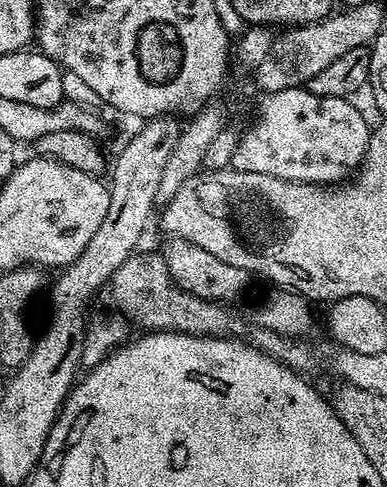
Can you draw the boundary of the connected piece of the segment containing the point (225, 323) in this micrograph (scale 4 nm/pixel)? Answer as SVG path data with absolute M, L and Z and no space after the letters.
M134 254L127 262L123 262L123 266L115 270L111 281L113 304L130 325L138 324L141 330L151 332L186 332L192 336L220 338L247 337L248 326L237 317L229 316L228 307L200 300L198 296L192 296L191 293L178 288L167 270L165 259L160 254L141 255Z

